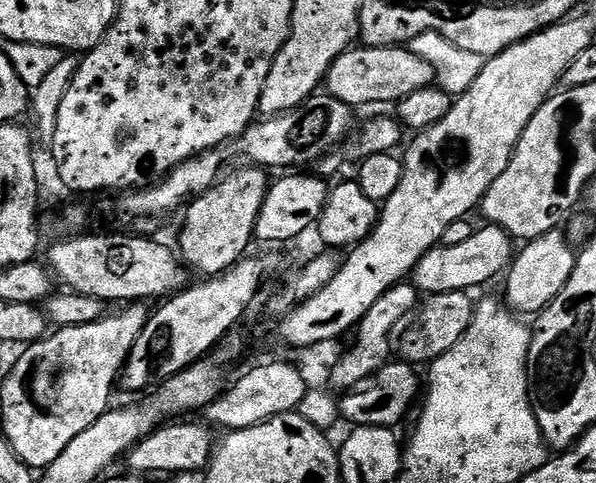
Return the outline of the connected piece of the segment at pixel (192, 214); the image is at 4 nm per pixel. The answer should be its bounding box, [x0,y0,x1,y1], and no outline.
[178,167,270,279]

